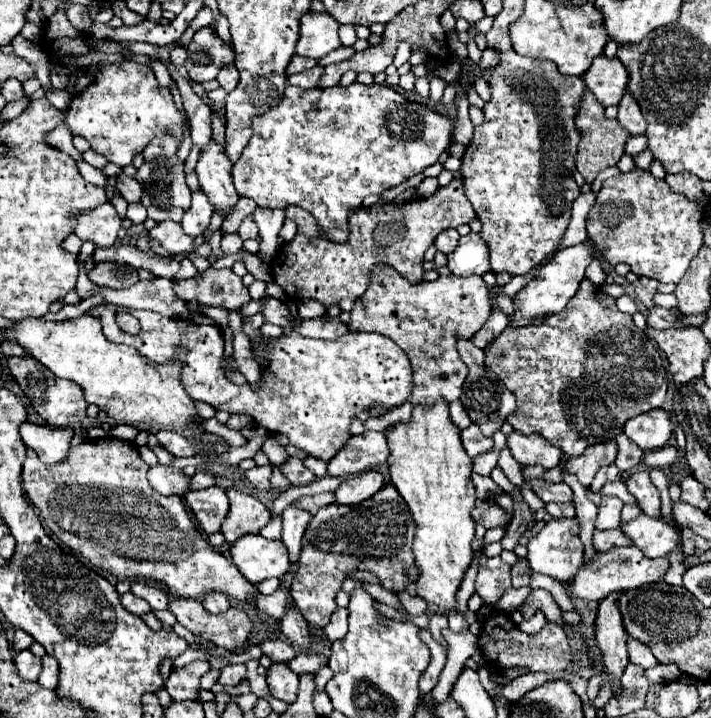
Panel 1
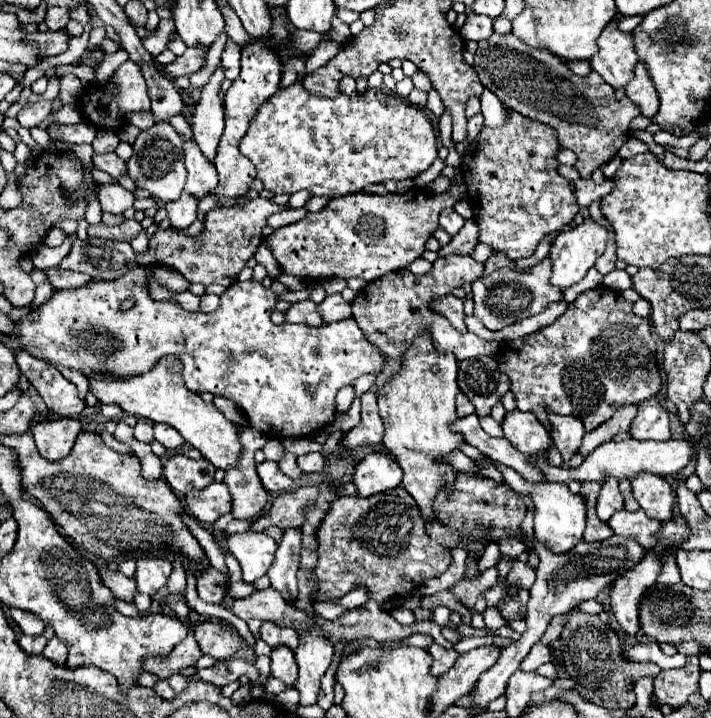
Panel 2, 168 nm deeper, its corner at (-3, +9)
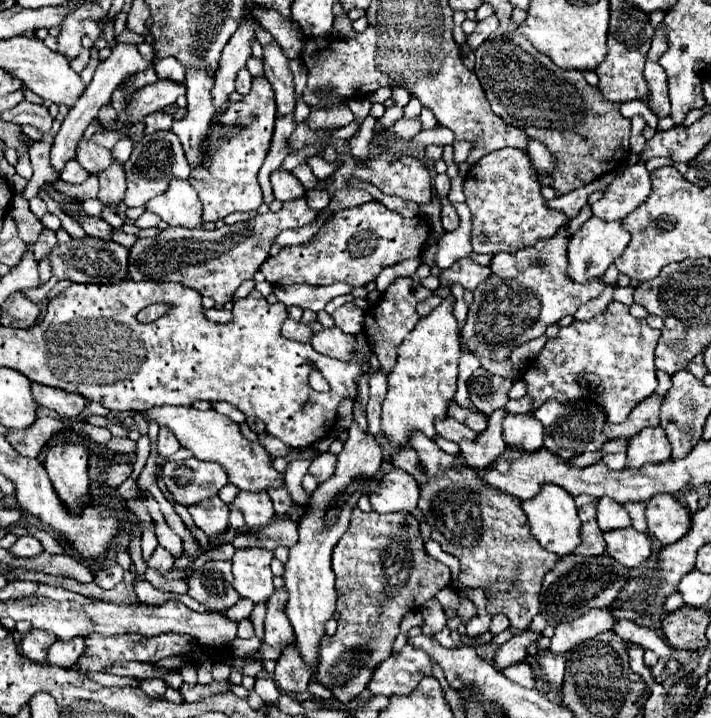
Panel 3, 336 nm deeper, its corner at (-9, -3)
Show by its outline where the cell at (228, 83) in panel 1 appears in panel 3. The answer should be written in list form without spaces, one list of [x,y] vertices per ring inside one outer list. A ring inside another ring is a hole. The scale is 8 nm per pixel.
[[[243,68],[243,70],[239,70],[239,72],[237,72],[235,88],[237,88],[237,92],[239,92],[239,94],[247,94],[247,92],[249,92],[249,88],[251,88],[251,74],[249,74],[249,70],[247,70],[247,68]]]

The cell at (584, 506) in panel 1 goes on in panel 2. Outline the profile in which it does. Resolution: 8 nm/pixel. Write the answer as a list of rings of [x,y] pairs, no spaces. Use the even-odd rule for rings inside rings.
[[[549,412],[549,422],[551,422],[549,434],[551,434],[553,446],[561,452],[563,460],[569,460],[581,446],[585,426],[575,416],[557,416],[553,412]]]

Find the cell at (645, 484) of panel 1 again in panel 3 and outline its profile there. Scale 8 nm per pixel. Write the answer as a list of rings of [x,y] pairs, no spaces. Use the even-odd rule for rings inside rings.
[[[667,494],[653,496],[647,502],[645,516],[647,516],[649,532],[663,546],[679,540],[691,524],[691,514],[687,512],[687,508],[677,498],[667,496]]]

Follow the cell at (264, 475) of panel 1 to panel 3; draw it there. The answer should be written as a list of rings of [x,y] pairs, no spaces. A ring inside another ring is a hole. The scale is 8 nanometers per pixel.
[[[283,484],[281,488],[277,486],[277,488],[271,488],[271,490],[267,490],[267,492],[269,492],[269,496],[271,496],[273,504],[275,504],[275,512],[277,512],[279,516],[285,516],[285,514],[289,512],[289,508],[293,506],[293,500],[291,500],[291,494],[289,494],[287,486]]]

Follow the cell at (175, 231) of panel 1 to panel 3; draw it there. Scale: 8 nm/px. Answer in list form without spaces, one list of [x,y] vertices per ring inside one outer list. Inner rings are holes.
[[[175,180],[171,188],[145,204],[149,212],[155,212],[169,226],[199,228],[203,226],[203,208],[197,192],[185,180]]]

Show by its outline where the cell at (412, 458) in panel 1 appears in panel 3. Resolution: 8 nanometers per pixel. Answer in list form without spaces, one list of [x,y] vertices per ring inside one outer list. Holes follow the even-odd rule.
[[[443,300],[429,316],[421,318],[413,332],[399,346],[399,358],[389,372],[389,392],[383,400],[381,432],[395,448],[411,446],[411,432],[419,430],[435,440],[433,422],[447,418],[447,408],[457,392],[457,364],[459,364],[459,324],[453,316],[453,300]]]

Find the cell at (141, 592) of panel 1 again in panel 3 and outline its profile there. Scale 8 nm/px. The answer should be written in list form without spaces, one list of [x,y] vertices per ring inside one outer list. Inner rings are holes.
[[[157,546],[155,552],[153,552],[153,556],[147,560],[147,566],[153,568],[153,570],[157,570],[161,576],[165,576],[173,568],[173,556],[165,548]]]

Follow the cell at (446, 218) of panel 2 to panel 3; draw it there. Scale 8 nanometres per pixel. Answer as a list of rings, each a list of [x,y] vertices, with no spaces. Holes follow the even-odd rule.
[[[441,198],[441,204],[443,204],[443,210],[441,210],[441,222],[443,222],[443,228],[447,232],[453,232],[459,228],[459,216],[457,212],[453,210],[451,202],[447,198]]]

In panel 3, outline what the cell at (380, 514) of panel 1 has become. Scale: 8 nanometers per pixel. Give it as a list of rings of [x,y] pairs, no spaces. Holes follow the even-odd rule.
[[[355,508],[347,532],[333,548],[333,572],[337,588],[337,612],[341,614],[341,618],[337,620],[335,636],[323,636],[321,640],[319,684],[331,688],[337,700],[351,700],[367,686],[367,680],[371,678],[377,664],[391,656],[393,640],[399,634],[401,618],[411,610],[419,610],[427,600],[435,598],[441,588],[447,588],[451,582],[451,570],[425,552],[423,538],[419,532],[419,518],[415,514],[367,514]]]

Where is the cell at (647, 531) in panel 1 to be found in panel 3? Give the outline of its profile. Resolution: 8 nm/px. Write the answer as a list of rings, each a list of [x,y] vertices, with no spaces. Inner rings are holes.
[[[633,526],[605,532],[603,538],[607,542],[607,554],[627,564],[627,568],[637,568],[651,556],[651,538],[645,532],[637,532]]]

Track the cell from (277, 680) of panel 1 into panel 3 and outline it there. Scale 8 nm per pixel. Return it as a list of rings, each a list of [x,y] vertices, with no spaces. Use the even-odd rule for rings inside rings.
[[[285,648],[281,652],[273,680],[285,694],[297,694],[307,690],[311,682],[311,668],[307,668],[297,648]]]

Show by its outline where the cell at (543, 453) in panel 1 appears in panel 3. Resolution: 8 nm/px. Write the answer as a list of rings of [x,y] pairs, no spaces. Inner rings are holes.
[[[507,414],[503,420],[503,436],[513,450],[537,452],[543,446],[545,432],[533,414]]]

